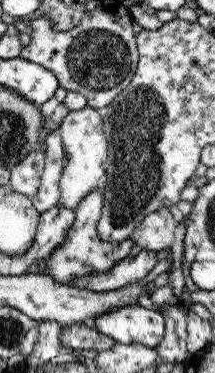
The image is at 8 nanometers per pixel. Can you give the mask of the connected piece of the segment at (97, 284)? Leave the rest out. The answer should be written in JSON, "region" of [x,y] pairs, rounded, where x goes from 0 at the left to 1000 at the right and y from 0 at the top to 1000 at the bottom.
{"region":[[[660,668],[642,681],[577,686],[567,697],[530,702],[512,724],[428,724],[391,740],[353,740],[316,751],[326,769],[437,783],[502,783],[591,769],[600,761],[656,753],[698,735],[726,708],[726,673]]]}

